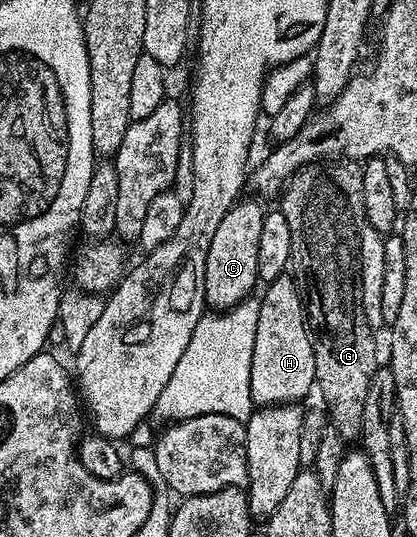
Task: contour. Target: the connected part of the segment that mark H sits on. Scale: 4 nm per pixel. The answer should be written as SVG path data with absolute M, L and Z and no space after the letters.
M289 273L272 280L263 290L258 298L260 320L256 320L250 395L258 408L294 404L316 386L316 356L312 356L312 340L306 327L304 295Z

